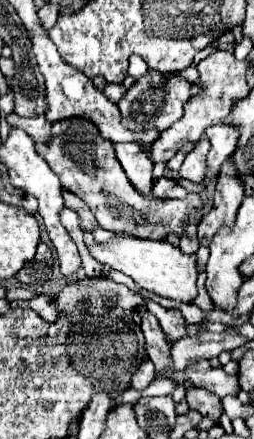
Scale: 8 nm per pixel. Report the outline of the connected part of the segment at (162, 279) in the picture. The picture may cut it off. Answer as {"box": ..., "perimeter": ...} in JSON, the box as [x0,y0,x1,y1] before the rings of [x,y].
{"box":[90,238,198,304],"perimeter":[[[118,238],[106,244],[94,244],[90,246],[90,254],[110,268],[124,272],[130,276],[140,288],[154,292],[162,298],[180,300],[186,304],[192,304],[192,300],[198,296],[196,280],[198,280],[198,262],[196,254],[184,254],[178,246],[172,246],[166,240],[140,240],[140,238]]]}

